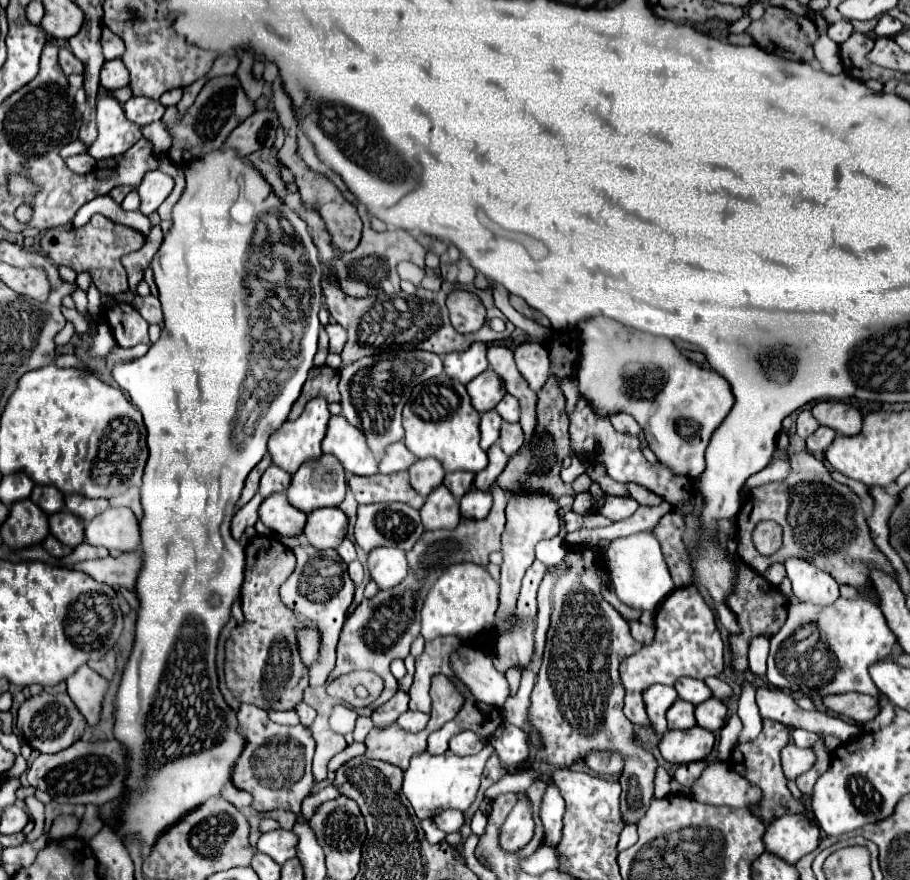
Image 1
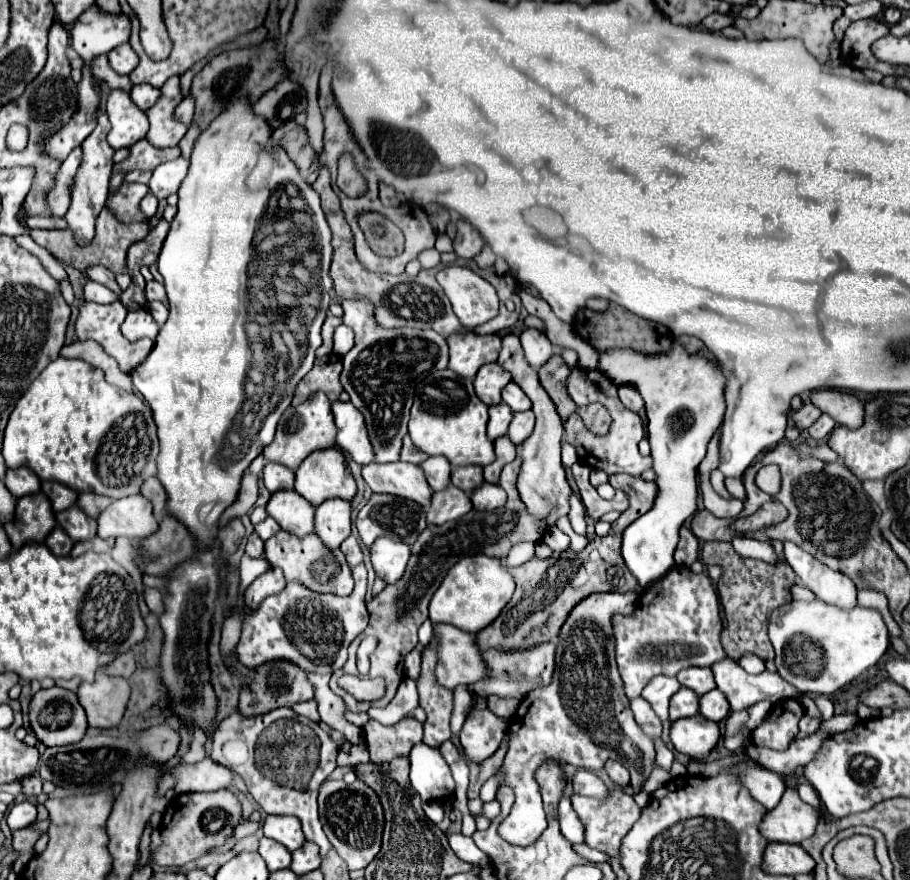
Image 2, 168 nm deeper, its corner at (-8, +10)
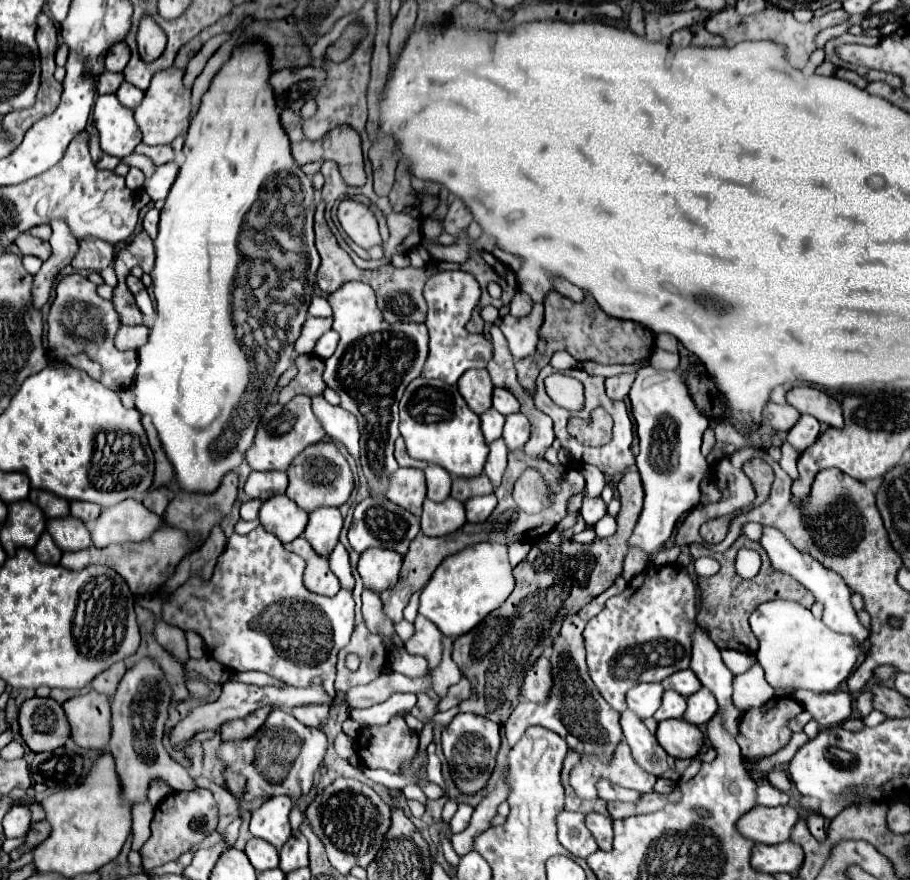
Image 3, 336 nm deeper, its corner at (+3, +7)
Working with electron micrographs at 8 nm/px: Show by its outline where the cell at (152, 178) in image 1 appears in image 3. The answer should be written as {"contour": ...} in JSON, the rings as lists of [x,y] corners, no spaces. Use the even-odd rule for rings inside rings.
{"contour":[[[175,162],[157,166],[155,174],[145,182],[145,192],[151,196],[153,202],[167,198],[169,188],[173,186],[173,182],[177,178],[177,172],[179,172],[179,166]]]}

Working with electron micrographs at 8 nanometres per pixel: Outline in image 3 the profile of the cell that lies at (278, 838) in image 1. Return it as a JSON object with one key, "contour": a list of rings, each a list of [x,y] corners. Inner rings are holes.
{"contour":[[[289,796],[269,798],[259,810],[251,816],[251,834],[271,842],[275,848],[281,848],[291,836],[289,812],[293,800]]]}

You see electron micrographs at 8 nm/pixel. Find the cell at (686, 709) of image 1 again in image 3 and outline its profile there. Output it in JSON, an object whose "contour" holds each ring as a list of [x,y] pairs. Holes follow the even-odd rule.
{"contour":[[[665,690],[663,692],[663,704],[661,708],[655,712],[655,720],[667,720],[667,718],[681,718],[685,714],[685,698],[673,690]]]}

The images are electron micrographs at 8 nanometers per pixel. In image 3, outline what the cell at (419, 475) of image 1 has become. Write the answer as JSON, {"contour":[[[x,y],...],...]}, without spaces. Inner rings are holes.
{"contour":[[[427,466],[425,478],[427,478],[427,498],[429,500],[443,502],[445,498],[449,498],[451,476],[447,470],[443,470],[439,466]]]}

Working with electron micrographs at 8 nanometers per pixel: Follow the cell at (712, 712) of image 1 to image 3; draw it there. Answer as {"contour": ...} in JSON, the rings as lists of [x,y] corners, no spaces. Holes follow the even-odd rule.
{"contour":[[[701,688],[699,692],[691,694],[687,698],[687,710],[683,714],[685,720],[689,720],[691,724],[705,724],[713,714],[717,712],[717,700],[715,696],[711,696],[711,692],[707,692],[707,688]]]}

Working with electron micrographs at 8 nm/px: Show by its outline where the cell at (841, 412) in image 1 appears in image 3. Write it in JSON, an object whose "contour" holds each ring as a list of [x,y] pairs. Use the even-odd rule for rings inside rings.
{"contour":[[[795,386],[787,392],[787,402],[795,406],[801,414],[811,414],[819,422],[825,422],[829,426],[841,428],[843,426],[843,414],[841,414],[841,404],[827,396],[819,388],[811,386]]]}

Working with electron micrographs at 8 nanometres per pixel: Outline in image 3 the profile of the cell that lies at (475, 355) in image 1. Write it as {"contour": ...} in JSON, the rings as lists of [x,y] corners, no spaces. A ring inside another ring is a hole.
{"contour":[[[439,272],[435,276],[431,276],[425,284],[425,300],[427,300],[427,324],[429,334],[429,356],[425,360],[423,378],[439,378],[447,384],[457,384],[457,380],[461,378],[463,372],[467,372],[469,368],[487,368],[487,362],[493,356],[493,346],[491,342],[483,336],[483,334],[471,334],[465,330],[465,324],[471,318],[471,310],[479,304],[479,294],[481,288],[477,284],[477,280],[467,274],[467,272]]]}

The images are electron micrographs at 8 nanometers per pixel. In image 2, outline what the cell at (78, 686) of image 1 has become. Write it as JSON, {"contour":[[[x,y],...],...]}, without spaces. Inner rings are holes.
{"contour":[[[96,673],[96,679],[92,683],[80,683],[76,693],[92,727],[114,727],[124,715],[130,685],[124,677]]]}

